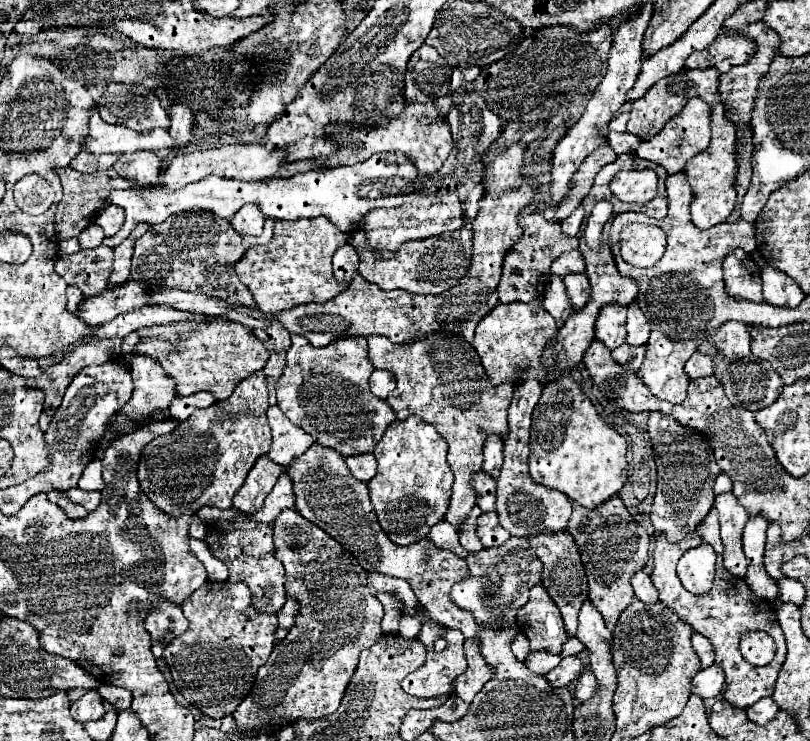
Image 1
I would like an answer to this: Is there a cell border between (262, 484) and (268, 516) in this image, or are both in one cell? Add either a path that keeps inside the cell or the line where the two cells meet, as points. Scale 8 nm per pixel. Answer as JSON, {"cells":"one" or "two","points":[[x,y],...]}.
{"cells":"two","points":[[251,515],[256,514],[262,508],[266,496],[270,494],[272,488],[274,488],[278,480],[283,476],[283,473],[285,473]]}

